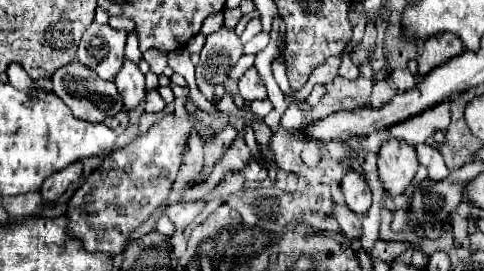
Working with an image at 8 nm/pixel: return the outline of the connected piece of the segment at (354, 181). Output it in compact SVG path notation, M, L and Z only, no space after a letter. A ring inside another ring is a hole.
M349 170L341 180L341 190L343 190L347 206L353 212L363 214L363 212L369 210L369 206L371 206L371 190L369 190L369 186L363 180L361 174L357 174L355 170Z

